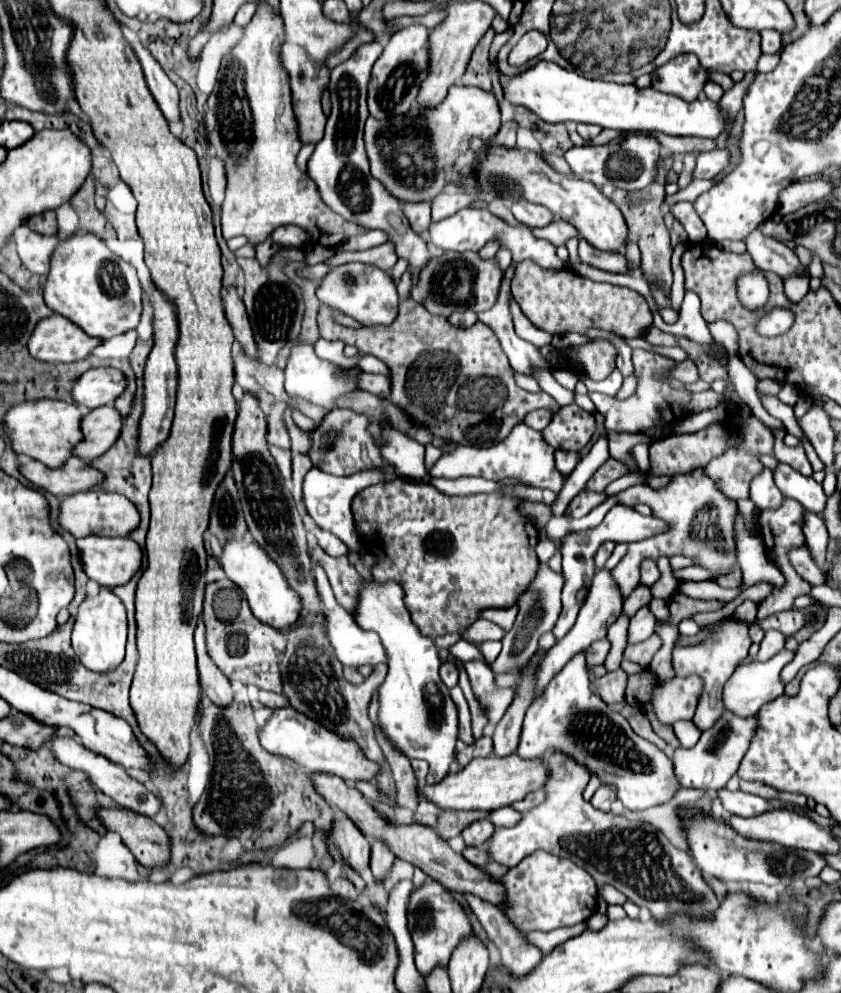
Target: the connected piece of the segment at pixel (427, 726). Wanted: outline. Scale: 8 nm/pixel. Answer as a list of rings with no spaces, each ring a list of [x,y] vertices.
[[[366,581],[356,621],[362,629],[376,631],[388,653],[388,675],[380,687],[378,719],[388,739],[410,759],[424,759],[430,763],[430,780],[427,784],[440,783],[456,759],[458,741],[458,713],[448,687],[440,679],[438,649],[432,639],[422,637],[412,623],[408,609],[402,603],[402,587],[398,583]]]

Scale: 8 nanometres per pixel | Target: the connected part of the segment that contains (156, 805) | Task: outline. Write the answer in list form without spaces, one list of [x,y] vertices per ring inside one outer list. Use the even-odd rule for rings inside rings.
[[[60,735],[60,737],[50,739],[50,743],[52,743],[52,751],[54,751],[54,755],[58,757],[60,763],[64,763],[64,765],[70,767],[70,769],[84,771],[84,773],[88,775],[88,779],[92,781],[92,785],[94,785],[98,791],[110,795],[114,801],[118,801],[118,803],[124,805],[126,809],[136,811],[136,813],[146,815],[146,817],[154,817],[154,815],[160,811],[160,807],[162,807],[160,797],[158,797],[156,793],[152,793],[144,783],[140,783],[138,779],[130,777],[120,765],[112,763],[110,759],[104,759],[104,755],[98,755],[98,753],[94,753],[94,751],[90,751],[90,749],[84,749],[84,747],[78,743],[78,739],[74,739],[74,737],[64,737],[64,735]]]

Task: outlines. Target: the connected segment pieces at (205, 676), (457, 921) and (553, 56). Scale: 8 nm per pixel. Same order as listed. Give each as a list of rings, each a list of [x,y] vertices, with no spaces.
[[[202,621],[196,627],[194,641],[196,641],[196,657],[198,657],[198,675],[200,675],[202,695],[206,695],[218,707],[228,707],[234,699],[234,691],[230,687],[230,681],[222,675],[222,671],[212,663],[212,659],[206,653]]]
[[[426,881],[414,889],[408,899],[408,929],[414,941],[414,959],[422,975],[428,975],[436,965],[448,965],[448,959],[458,941],[470,935],[470,919],[454,895],[438,881]]]
[[[552,41],[548,43],[546,51],[544,51],[544,53],[540,53],[536,59],[530,59],[530,63],[534,65],[534,63],[536,63],[536,61],[540,61],[540,59],[546,59],[546,61],[554,61],[554,63],[558,63],[558,65],[560,65],[560,67],[564,67],[564,69],[568,67],[568,63],[562,59],[562,55],[558,53],[558,49],[554,47],[554,43],[552,43]]]

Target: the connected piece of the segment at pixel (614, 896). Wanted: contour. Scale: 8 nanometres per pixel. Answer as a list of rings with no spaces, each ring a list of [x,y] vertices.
[[[606,885],[606,887],[602,887],[600,893],[602,893],[602,897],[606,899],[608,905],[612,905],[612,903],[618,903],[618,905],[626,903],[626,897],[624,897],[620,891],[616,891],[614,887],[608,887],[608,885]]]

